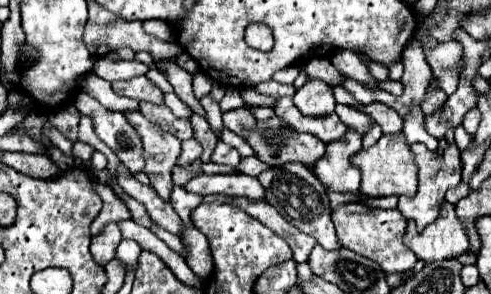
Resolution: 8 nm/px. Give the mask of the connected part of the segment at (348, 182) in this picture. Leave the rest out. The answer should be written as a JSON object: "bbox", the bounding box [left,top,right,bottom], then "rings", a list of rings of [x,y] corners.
{"bbox":[313,130,361,192],"rings":[[[349,130],[345,138],[327,144],[323,162],[313,166],[313,174],[331,192],[357,192],[361,186],[361,174],[351,164],[351,156],[361,150],[361,136]]]}

